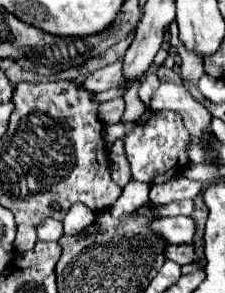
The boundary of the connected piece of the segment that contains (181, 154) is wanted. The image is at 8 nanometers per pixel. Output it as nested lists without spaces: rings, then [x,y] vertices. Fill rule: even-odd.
[[[155,110],[149,120],[145,120],[143,124],[135,124],[135,128],[123,138],[123,142],[125,142],[125,156],[131,164],[133,180],[153,184],[163,180],[175,166],[177,174],[187,168],[189,132],[185,132],[181,114],[173,110]]]

